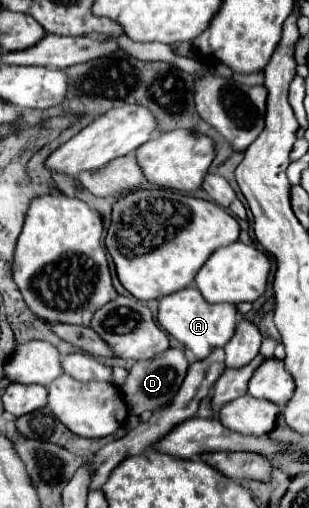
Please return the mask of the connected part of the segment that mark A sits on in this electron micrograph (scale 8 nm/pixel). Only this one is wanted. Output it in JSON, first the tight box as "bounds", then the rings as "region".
{"bounds":[157,287,239,361],"region":[[[185,287],[173,295],[165,295],[159,299],[159,311],[157,311],[159,325],[171,337],[175,337],[195,361],[201,361],[213,349],[223,347],[231,339],[237,319],[239,315],[235,311],[235,305],[229,305],[229,303],[211,305],[201,297],[201,293],[195,287]]]}

